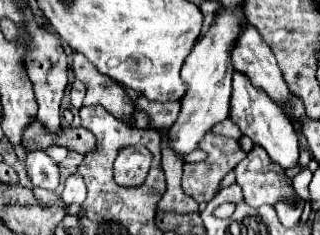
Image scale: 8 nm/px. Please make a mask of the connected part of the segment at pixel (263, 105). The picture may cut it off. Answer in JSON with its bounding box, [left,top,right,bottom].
[230,71,298,169]

